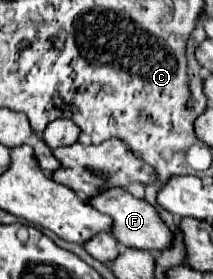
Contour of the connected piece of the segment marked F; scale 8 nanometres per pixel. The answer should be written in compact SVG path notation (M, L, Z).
M121 188L103 190L101 194L93 196L89 200L89 204L93 204L99 212L113 218L113 234L115 234L117 242L127 246L127 248L139 248L139 250L155 252L155 250L169 248L171 242L173 242L173 232L161 220L159 212L151 204L147 204L147 200L139 200L139 198L131 196L129 192L125 192Z

